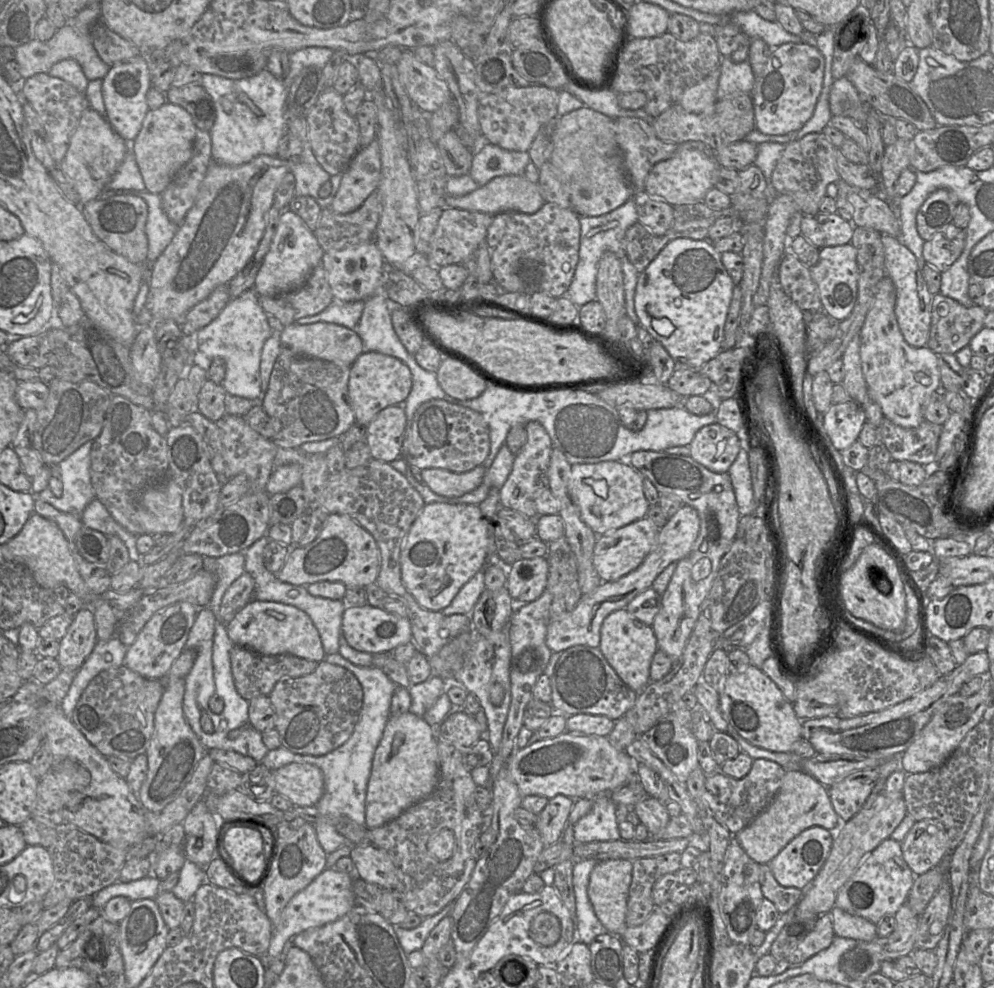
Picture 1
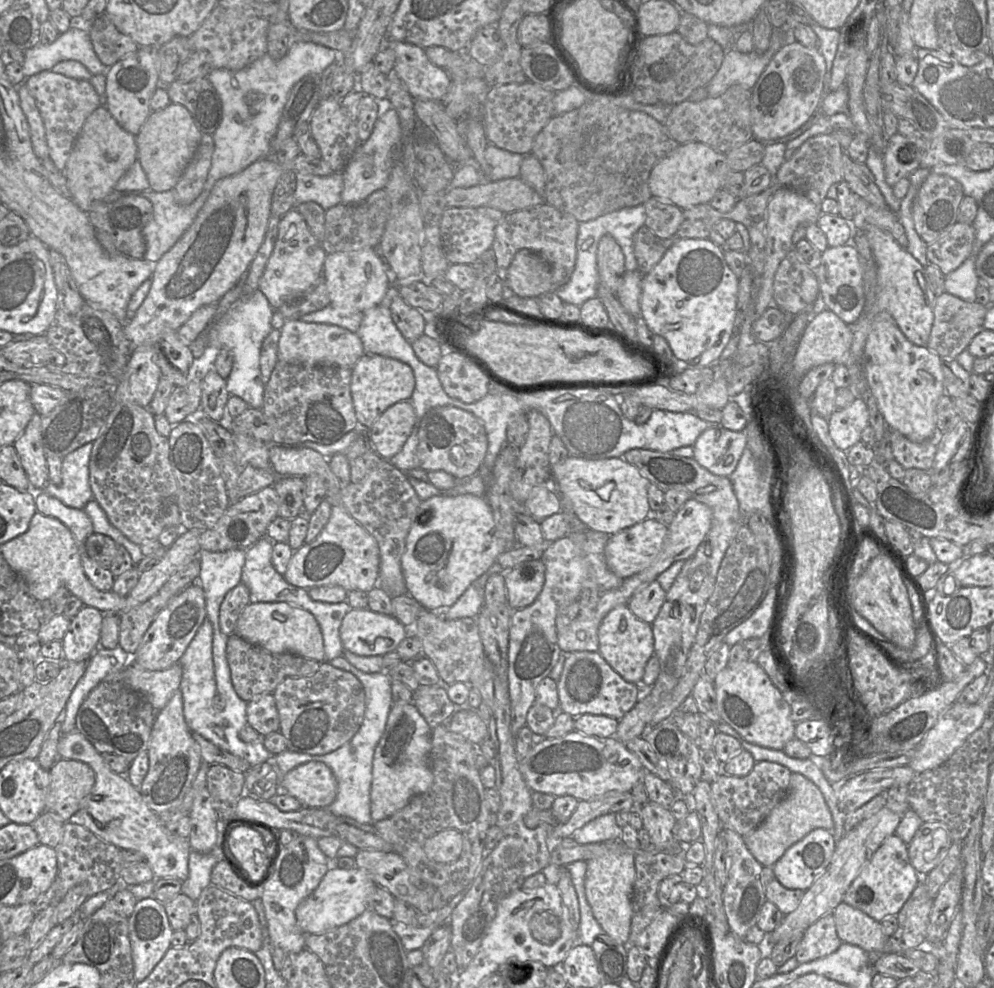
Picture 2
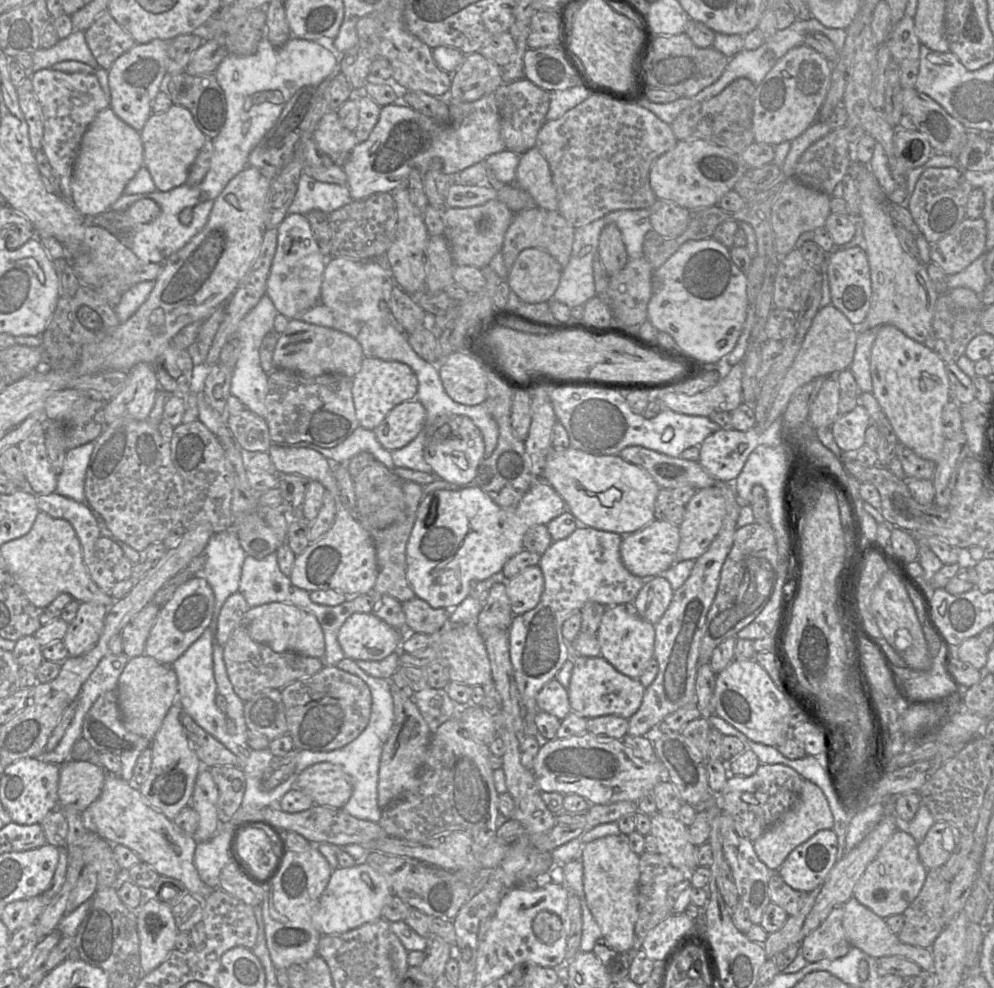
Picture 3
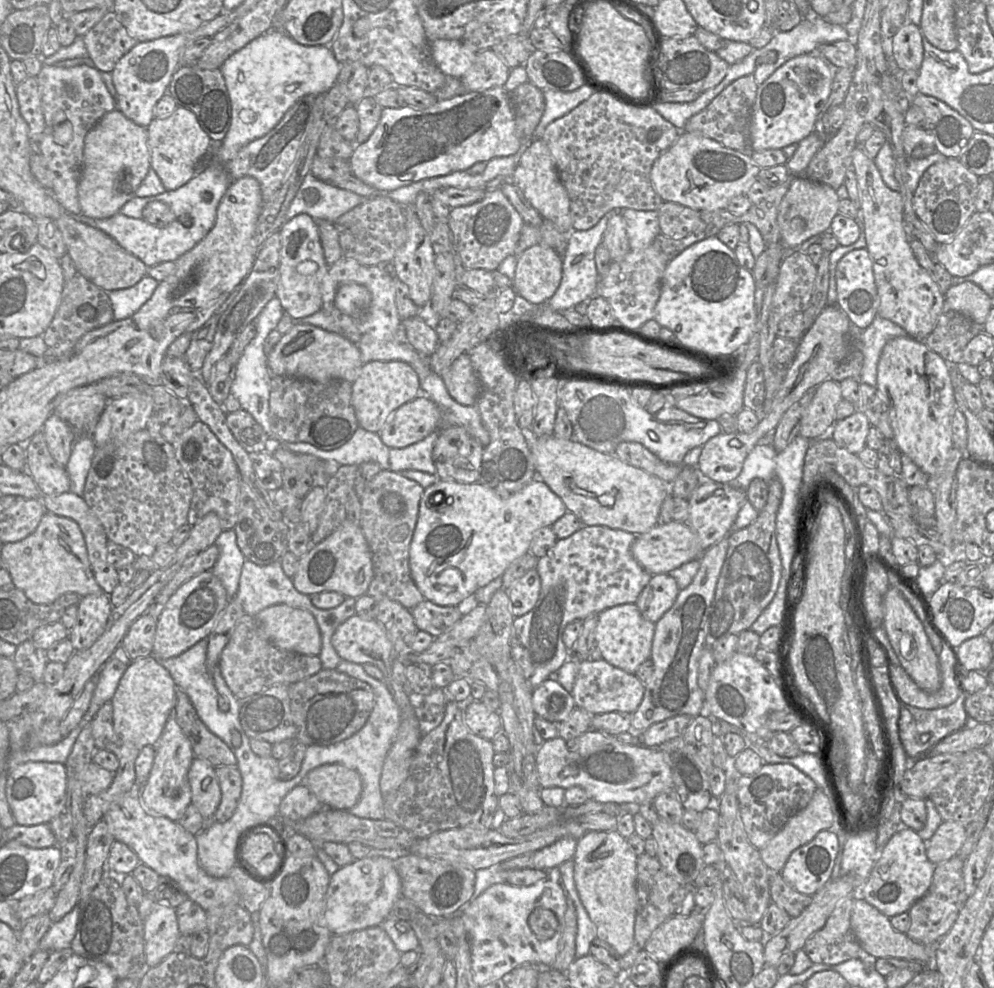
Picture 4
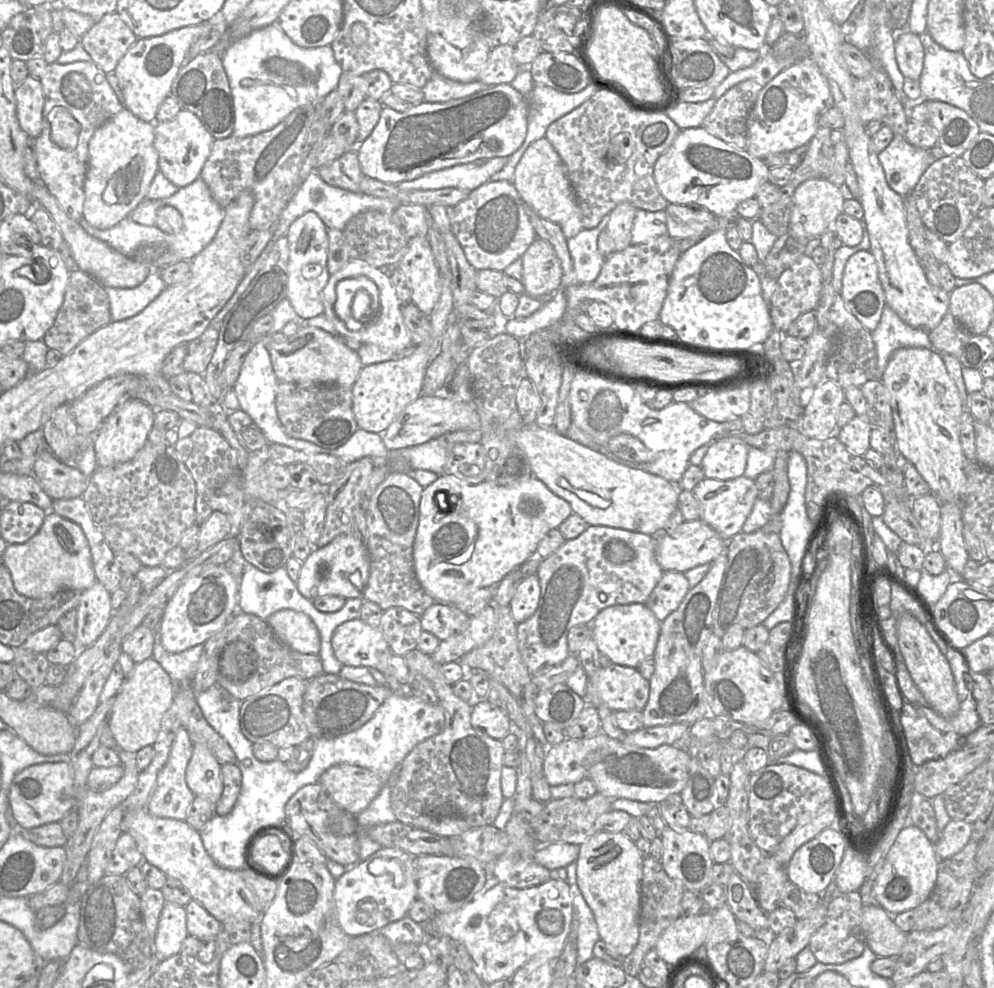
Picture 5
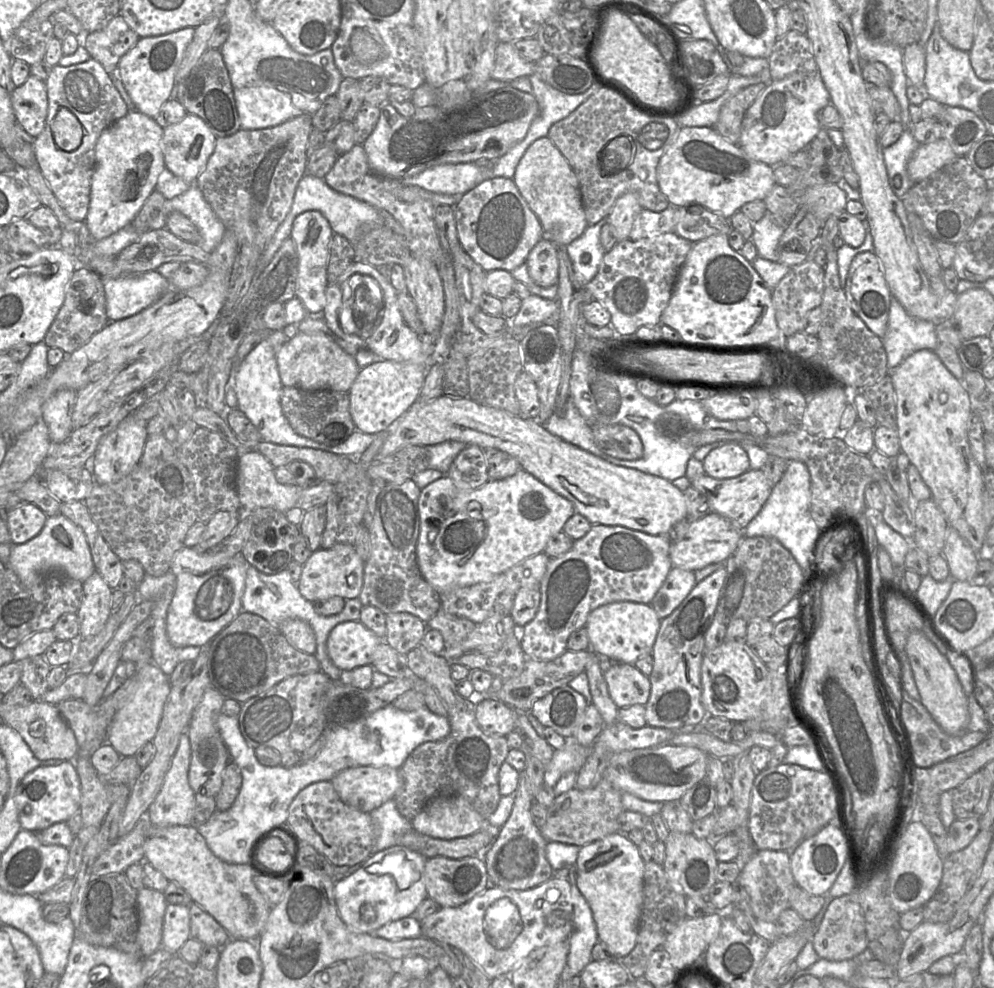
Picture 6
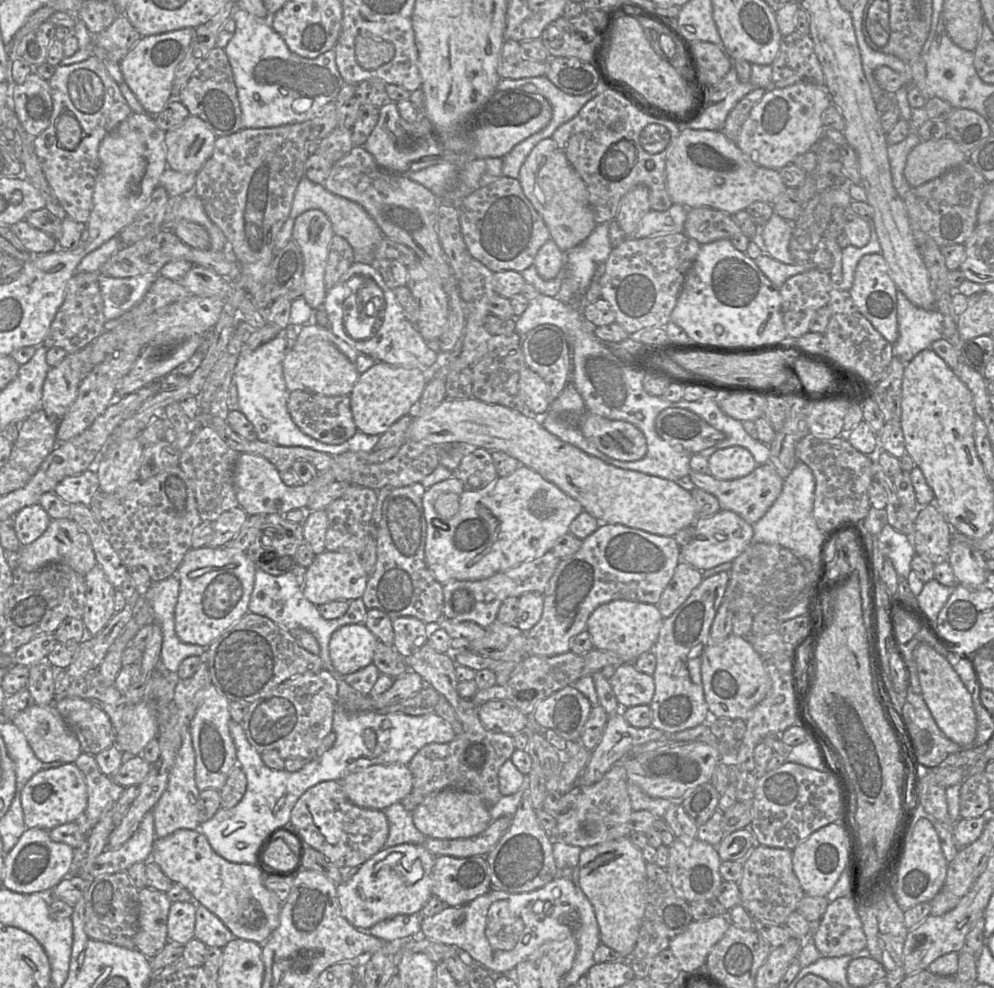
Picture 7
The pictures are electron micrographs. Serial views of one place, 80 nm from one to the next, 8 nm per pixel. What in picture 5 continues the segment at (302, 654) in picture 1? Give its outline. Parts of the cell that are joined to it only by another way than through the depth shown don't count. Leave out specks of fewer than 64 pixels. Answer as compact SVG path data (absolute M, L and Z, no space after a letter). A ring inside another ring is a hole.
M283 609L266 619L277 637L303 654L319 655L321 638L317 626L305 613Z

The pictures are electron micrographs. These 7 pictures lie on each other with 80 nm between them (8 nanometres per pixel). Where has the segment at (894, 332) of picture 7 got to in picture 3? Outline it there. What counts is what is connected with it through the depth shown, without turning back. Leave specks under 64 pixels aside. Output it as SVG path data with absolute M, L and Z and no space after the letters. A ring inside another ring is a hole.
M852 247L826 254L826 274L832 305L839 309L853 325L864 322L871 306L872 283L865 250Z

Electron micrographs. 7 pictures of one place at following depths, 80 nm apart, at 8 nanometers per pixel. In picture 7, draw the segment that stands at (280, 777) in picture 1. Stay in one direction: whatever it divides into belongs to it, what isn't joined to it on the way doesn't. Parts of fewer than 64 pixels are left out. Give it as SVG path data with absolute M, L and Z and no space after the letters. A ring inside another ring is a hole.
M404 764L374 765L335 781L341 783L348 799L356 806L381 811L395 803L401 803L413 787L412 773Z

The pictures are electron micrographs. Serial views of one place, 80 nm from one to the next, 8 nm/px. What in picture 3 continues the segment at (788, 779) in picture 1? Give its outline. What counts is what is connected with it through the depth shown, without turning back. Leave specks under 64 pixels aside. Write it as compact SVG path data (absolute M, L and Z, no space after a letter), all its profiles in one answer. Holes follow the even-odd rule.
M804 779L800 796L793 807L772 827L753 842L759 859L771 870L778 871L788 855L820 830L832 829L834 818L827 798L820 787Z

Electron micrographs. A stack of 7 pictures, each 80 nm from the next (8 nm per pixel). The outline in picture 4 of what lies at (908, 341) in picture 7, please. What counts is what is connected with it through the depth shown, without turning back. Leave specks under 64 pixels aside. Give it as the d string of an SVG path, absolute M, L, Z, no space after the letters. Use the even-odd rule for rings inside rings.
M877 315L862 333L864 360L859 383L876 386L877 366L882 349L891 339L906 336L909 335L902 327Z

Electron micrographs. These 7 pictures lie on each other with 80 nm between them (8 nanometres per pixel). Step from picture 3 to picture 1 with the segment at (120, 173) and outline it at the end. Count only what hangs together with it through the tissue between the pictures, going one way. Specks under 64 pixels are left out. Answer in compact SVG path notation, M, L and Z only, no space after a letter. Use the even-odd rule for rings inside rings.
M91 107L85 109L70 137L64 159L58 164L80 197L80 204L97 199L130 149L130 144L118 135L106 117Z

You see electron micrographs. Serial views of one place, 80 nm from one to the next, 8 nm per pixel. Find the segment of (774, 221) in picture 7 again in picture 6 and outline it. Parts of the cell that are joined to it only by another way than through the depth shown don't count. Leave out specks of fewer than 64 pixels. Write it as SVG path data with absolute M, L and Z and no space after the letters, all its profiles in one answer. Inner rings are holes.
M768 212L762 219L753 223L753 234L751 241L755 244L758 256L778 262L777 246L785 229L776 224Z

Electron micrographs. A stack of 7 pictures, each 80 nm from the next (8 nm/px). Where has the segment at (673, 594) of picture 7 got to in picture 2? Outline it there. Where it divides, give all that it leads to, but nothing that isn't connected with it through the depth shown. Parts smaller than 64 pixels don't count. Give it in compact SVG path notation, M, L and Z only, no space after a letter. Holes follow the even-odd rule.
M653 582L640 588L629 600L628 607L640 620L652 624L666 598L666 591L660 584Z

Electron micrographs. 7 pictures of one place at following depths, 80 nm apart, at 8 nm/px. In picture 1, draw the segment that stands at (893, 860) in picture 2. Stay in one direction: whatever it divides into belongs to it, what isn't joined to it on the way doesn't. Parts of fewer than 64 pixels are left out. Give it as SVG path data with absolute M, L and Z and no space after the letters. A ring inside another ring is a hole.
M887 838L866 856L855 873L839 889L835 907L878 925L885 916L895 916L907 901L915 877L903 857L901 842Z

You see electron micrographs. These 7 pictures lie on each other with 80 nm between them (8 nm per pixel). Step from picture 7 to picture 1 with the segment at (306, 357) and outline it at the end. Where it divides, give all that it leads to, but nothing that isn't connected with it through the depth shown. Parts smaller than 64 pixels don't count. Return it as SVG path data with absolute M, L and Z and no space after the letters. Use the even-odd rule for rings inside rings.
M329 322L292 323L281 330L281 345L313 358L352 365L364 352L356 330Z

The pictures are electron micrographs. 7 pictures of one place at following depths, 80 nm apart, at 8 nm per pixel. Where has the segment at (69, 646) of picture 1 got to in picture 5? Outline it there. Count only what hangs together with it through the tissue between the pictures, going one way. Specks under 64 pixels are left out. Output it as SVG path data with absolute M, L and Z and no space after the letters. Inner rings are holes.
M97 581L82 591L76 611L76 635L73 642L78 648L87 648L100 637L113 614L111 593Z

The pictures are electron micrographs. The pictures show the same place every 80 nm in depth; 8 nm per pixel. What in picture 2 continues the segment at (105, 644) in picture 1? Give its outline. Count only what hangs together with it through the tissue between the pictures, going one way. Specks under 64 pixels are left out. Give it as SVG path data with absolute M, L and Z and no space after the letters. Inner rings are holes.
M119 645L114 649L97 647L89 660L84 675L74 687L63 711L62 735L76 729L76 714L87 695L105 677L118 673L134 663L134 655L126 653Z

